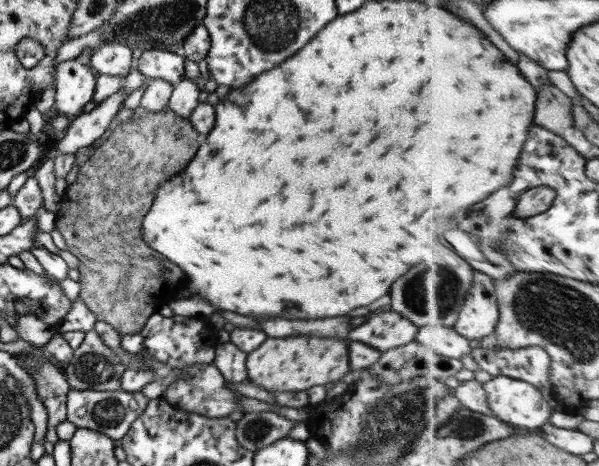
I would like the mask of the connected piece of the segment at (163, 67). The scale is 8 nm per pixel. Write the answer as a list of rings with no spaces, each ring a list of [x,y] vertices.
[[[149,48],[139,55],[136,69],[150,80],[163,79],[173,87],[184,75],[183,65],[184,57],[179,56],[176,52]]]

